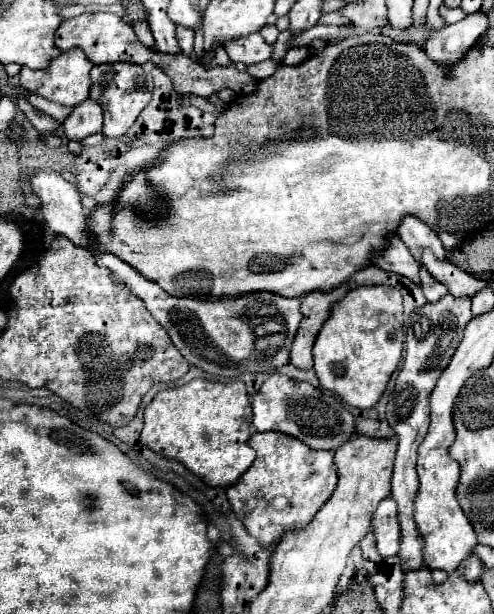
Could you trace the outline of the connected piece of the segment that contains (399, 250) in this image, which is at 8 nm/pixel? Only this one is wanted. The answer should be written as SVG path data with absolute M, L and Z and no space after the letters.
M392 235L390 247L386 251L382 251L380 255L376 255L372 261L374 261L374 265L378 265L384 271L392 271L392 273L408 277L414 283L420 283L420 279L418 279L420 265L412 257L410 249L406 249L406 245L402 245L402 239L398 235Z

